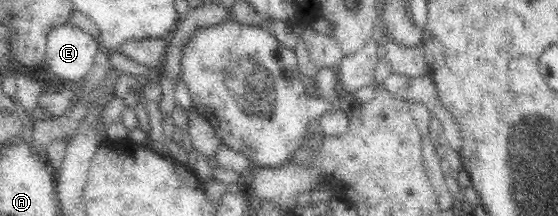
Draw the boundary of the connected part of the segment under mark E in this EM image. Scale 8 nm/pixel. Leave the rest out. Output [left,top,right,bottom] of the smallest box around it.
[43,22,99,80]

